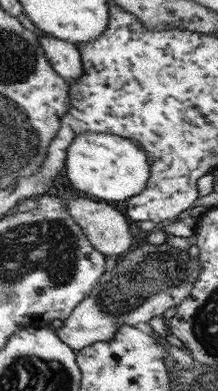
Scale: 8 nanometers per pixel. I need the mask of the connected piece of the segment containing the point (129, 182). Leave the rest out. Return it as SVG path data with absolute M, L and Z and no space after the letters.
M83 132L70 147L67 172L79 192L92 196L92 199L122 205L145 190L152 166L148 164L145 151L126 137L106 132Z

